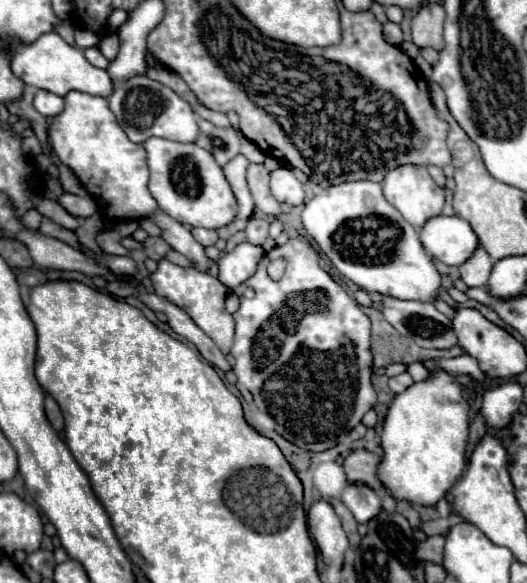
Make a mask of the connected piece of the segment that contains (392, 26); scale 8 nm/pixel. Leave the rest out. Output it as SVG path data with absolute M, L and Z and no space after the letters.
M387 22L387 24L383 26L383 36L385 36L385 40L387 40L389 44L393 44L393 46L399 46L399 44L403 42L403 32L401 32L399 24L395 24L395 22Z

